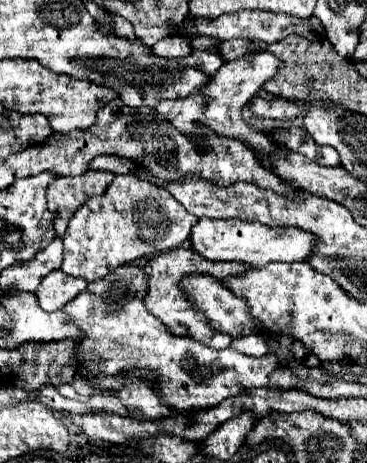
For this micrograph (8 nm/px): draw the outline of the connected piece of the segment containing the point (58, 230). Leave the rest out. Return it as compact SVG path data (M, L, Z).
M86 171L86 175L80 177L58 177L54 183L50 183L47 189L47 207L50 213L56 215L53 226L56 236L62 238L66 232L68 221L72 217L72 213L84 203L84 199L92 197L92 195L102 195L106 191L106 187L112 183L116 175L110 171Z

